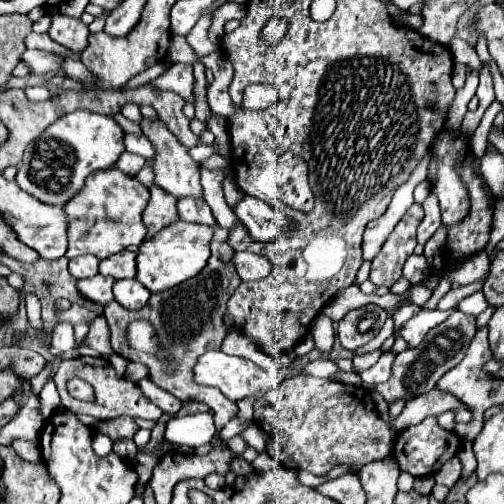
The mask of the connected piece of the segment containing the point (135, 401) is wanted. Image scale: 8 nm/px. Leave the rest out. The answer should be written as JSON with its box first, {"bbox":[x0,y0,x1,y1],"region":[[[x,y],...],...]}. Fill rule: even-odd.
{"bbox":[54,357,162,421],"region":[[[78,357],[78,359],[68,359],[68,361],[62,361],[56,375],[54,375],[54,381],[56,381],[56,387],[58,387],[58,393],[60,393],[60,399],[62,399],[62,405],[74,413],[84,413],[84,415],[92,415],[96,419],[116,419],[116,417],[122,417],[122,415],[128,415],[128,417],[140,417],[140,419],[154,419],[158,421],[162,417],[162,411],[152,405],[140,391],[140,387],[124,377],[118,377],[114,367],[110,365],[110,361],[102,359],[102,357]],[[72,377],[80,377],[84,381],[88,381],[92,387],[94,387],[94,395],[96,395],[96,401],[94,403],[86,403],[86,401],[80,401],[80,399],[74,399],[70,397],[68,389],[66,389],[66,383],[68,379]]]}

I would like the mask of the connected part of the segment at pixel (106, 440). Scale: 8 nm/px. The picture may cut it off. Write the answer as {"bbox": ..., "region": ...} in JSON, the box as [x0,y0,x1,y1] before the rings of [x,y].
{"bbox":[92,433,114,455],"region":[[[96,433],[94,435],[94,445],[92,447],[96,449],[98,455],[108,455],[112,451],[112,445],[114,443],[112,443],[112,439],[108,435],[104,435],[104,433]]]}

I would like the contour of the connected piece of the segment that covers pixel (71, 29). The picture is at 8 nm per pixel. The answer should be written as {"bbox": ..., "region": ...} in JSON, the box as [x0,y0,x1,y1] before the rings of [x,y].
{"bbox":[48,13,90,51],"region":[[[56,13],[52,17],[52,27],[48,35],[72,51],[84,51],[90,31],[88,25],[82,23],[82,19],[70,19],[70,15]]]}

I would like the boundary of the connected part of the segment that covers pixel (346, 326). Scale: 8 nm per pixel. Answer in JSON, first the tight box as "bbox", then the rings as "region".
{"bbox":[338,305,388,349],"region":[[[366,305],[362,309],[348,311],[338,321],[338,339],[344,349],[358,349],[372,341],[382,329],[388,311],[378,305]]]}

